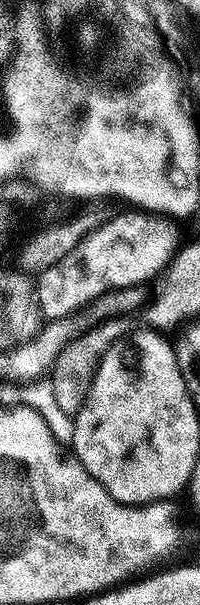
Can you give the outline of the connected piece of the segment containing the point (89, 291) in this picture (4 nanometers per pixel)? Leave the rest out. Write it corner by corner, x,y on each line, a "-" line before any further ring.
128,210
132,212
122,212
119,216
114,216
111,220
103,219
97,227
94,227
90,233
83,237
74,250
71,250
60,259
60,262
56,262
54,266
50,266
43,272
36,276
36,295
38,297
39,309
46,320
58,320
61,316
73,316
75,312
85,309
87,306
94,303
95,300
99,300
104,293
113,292
115,288
132,288
135,286
145,285
145,280
150,280
158,271
165,269
169,265
170,261
174,259
179,247
180,241
178,241
178,228
173,219
167,218
162,214
151,214
145,210

